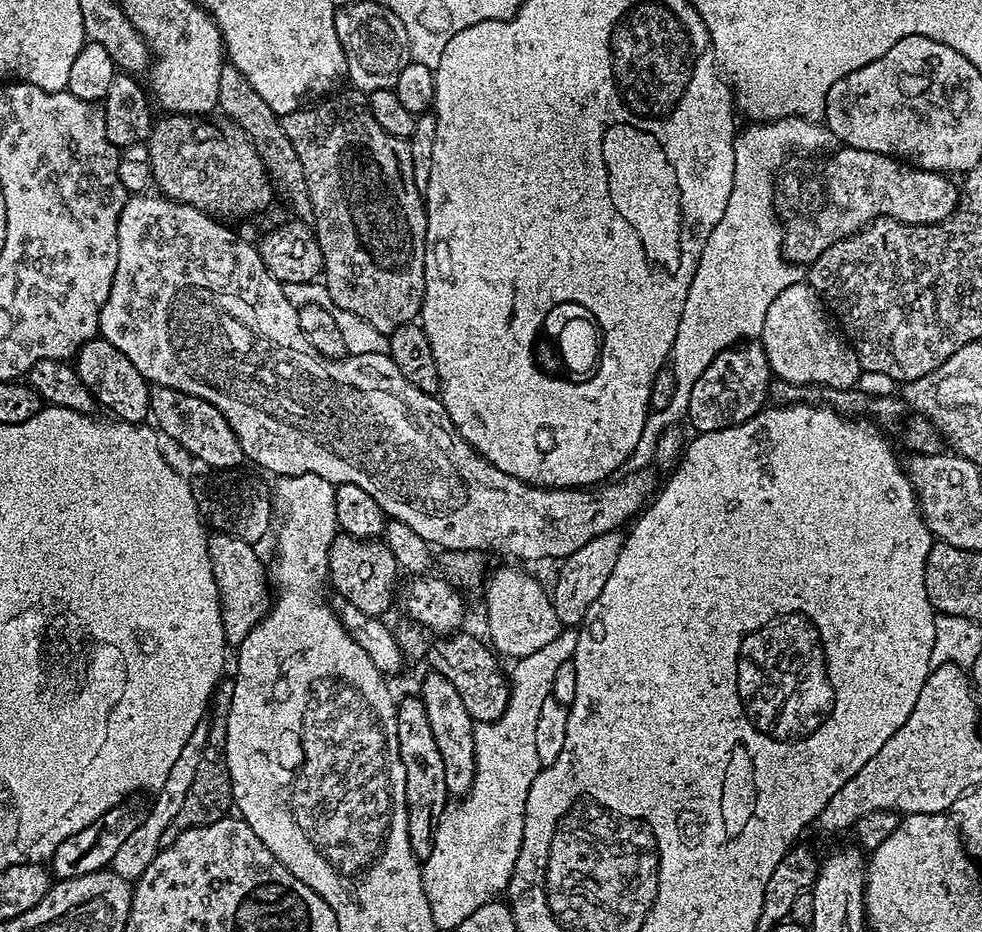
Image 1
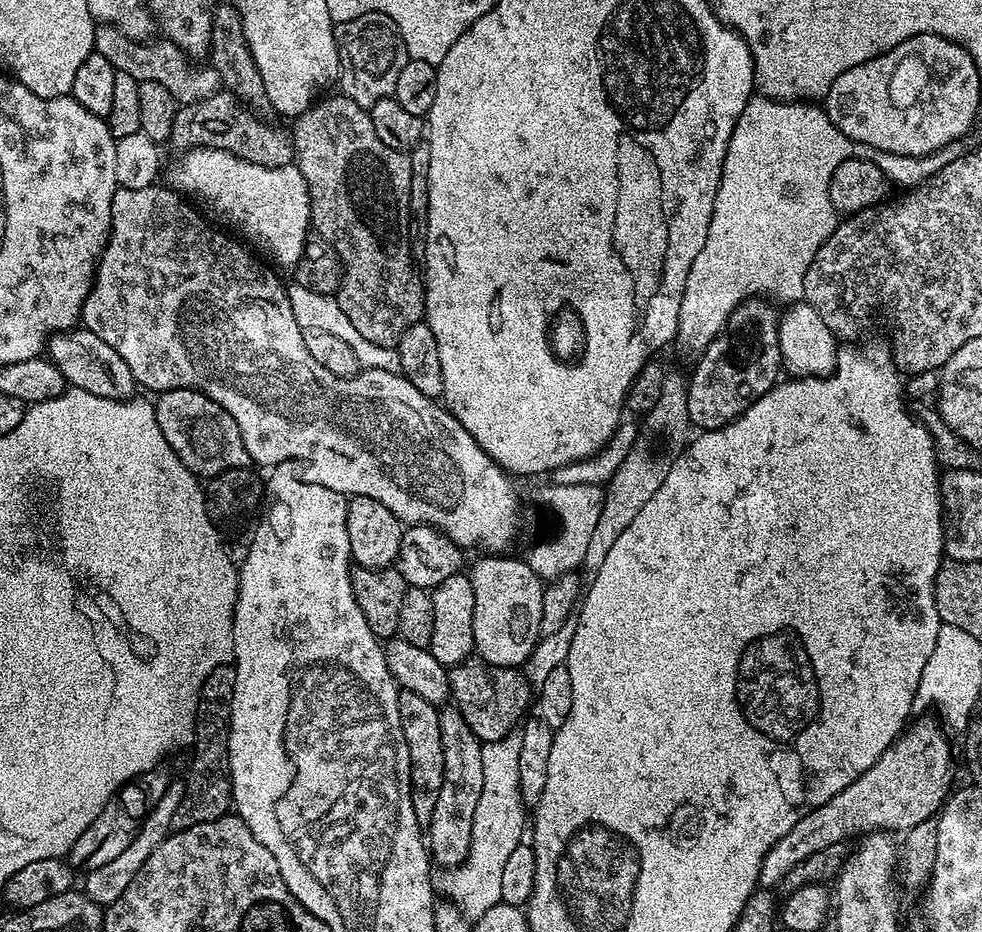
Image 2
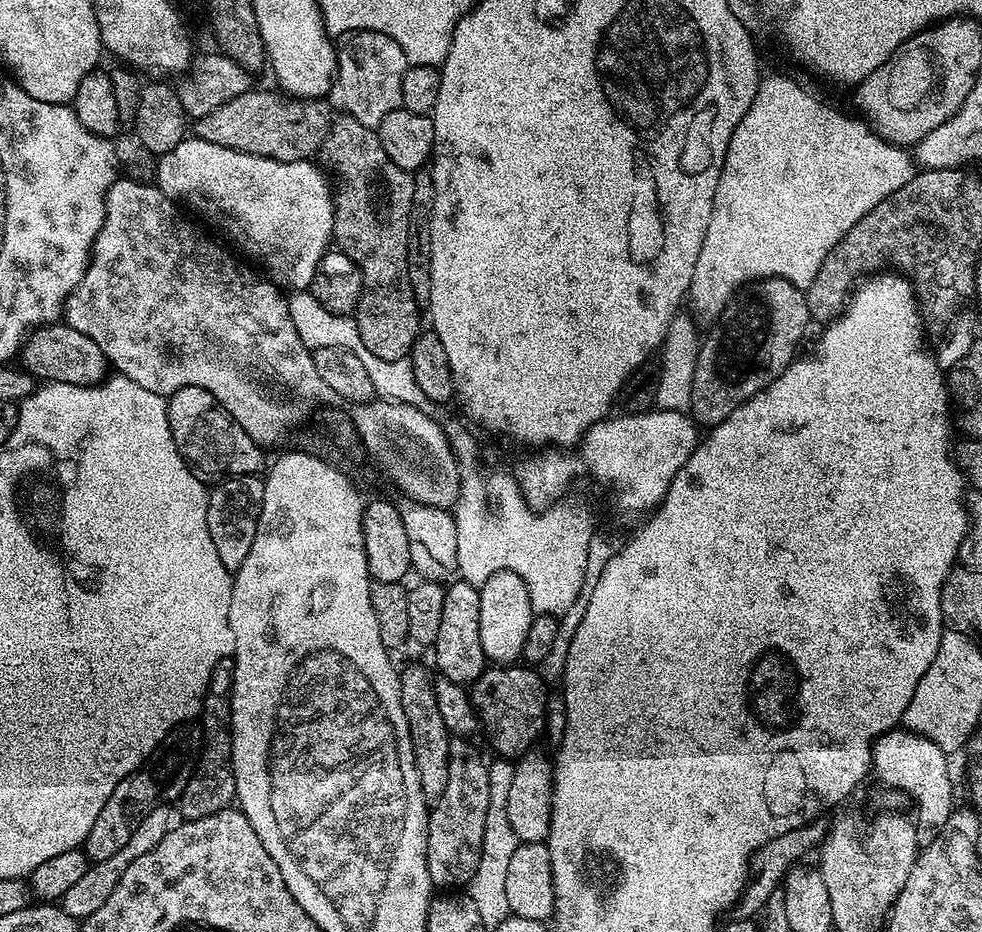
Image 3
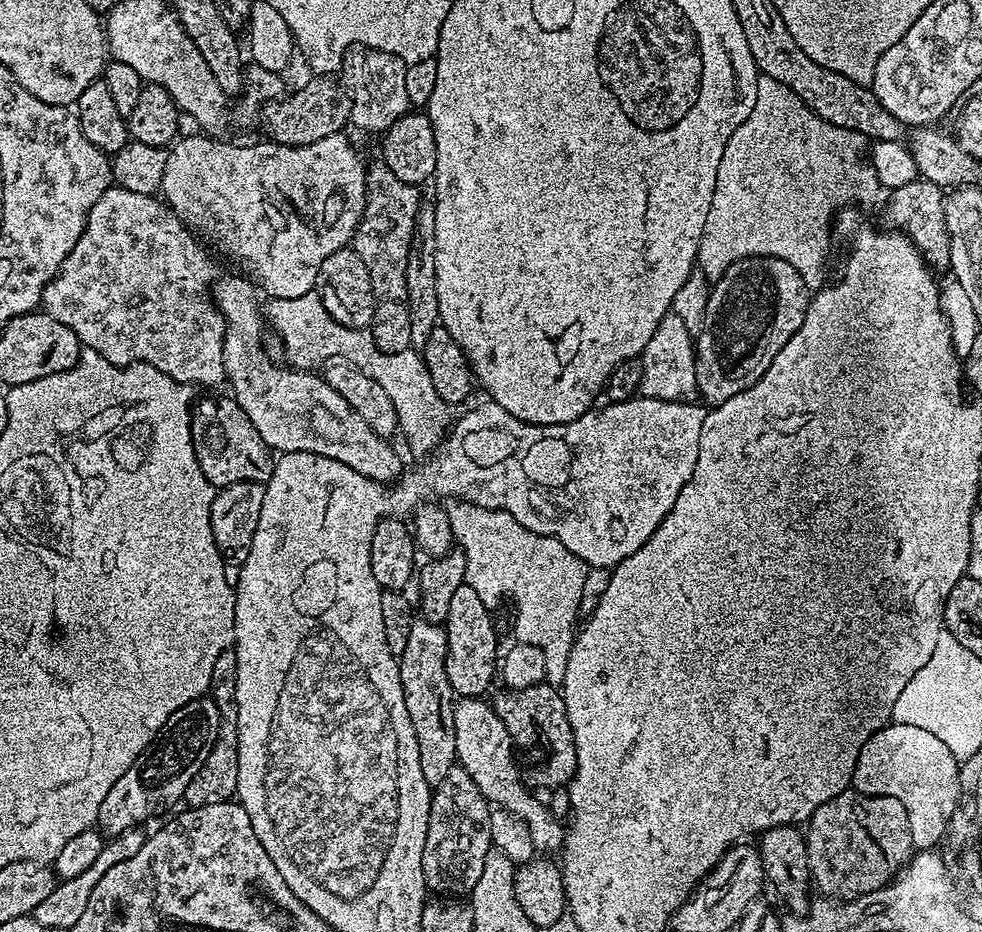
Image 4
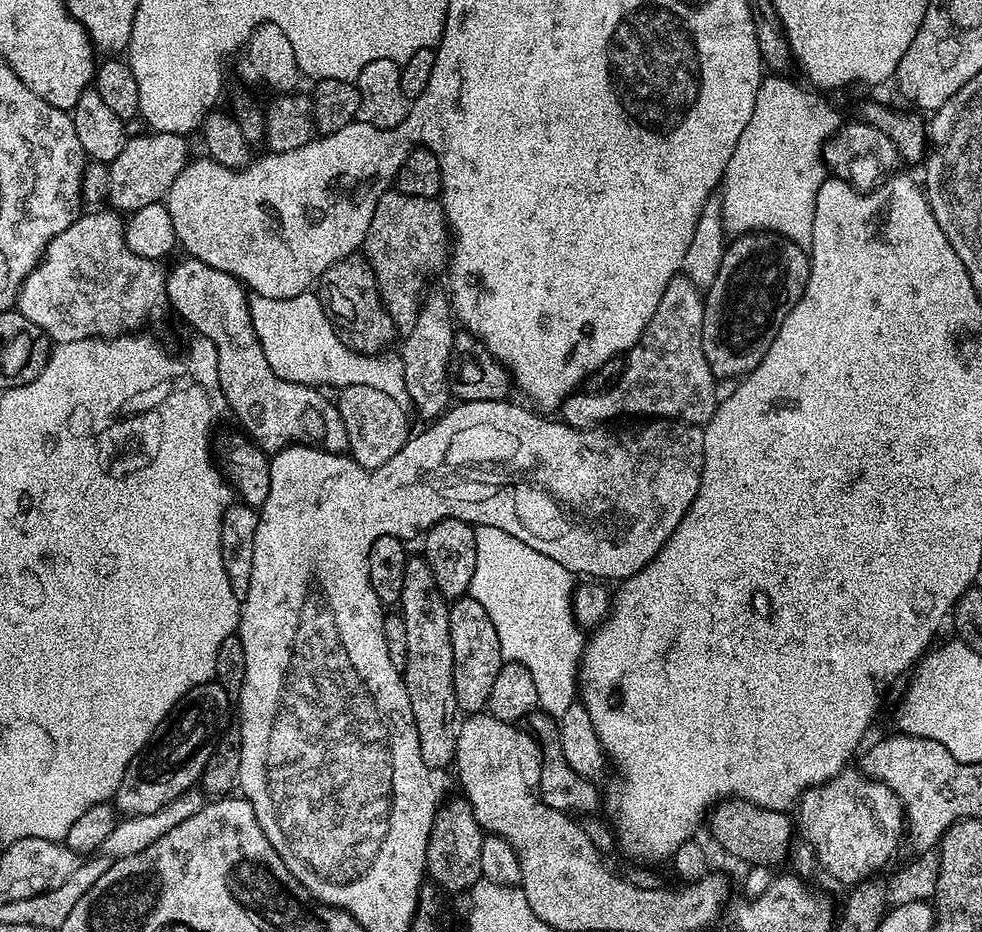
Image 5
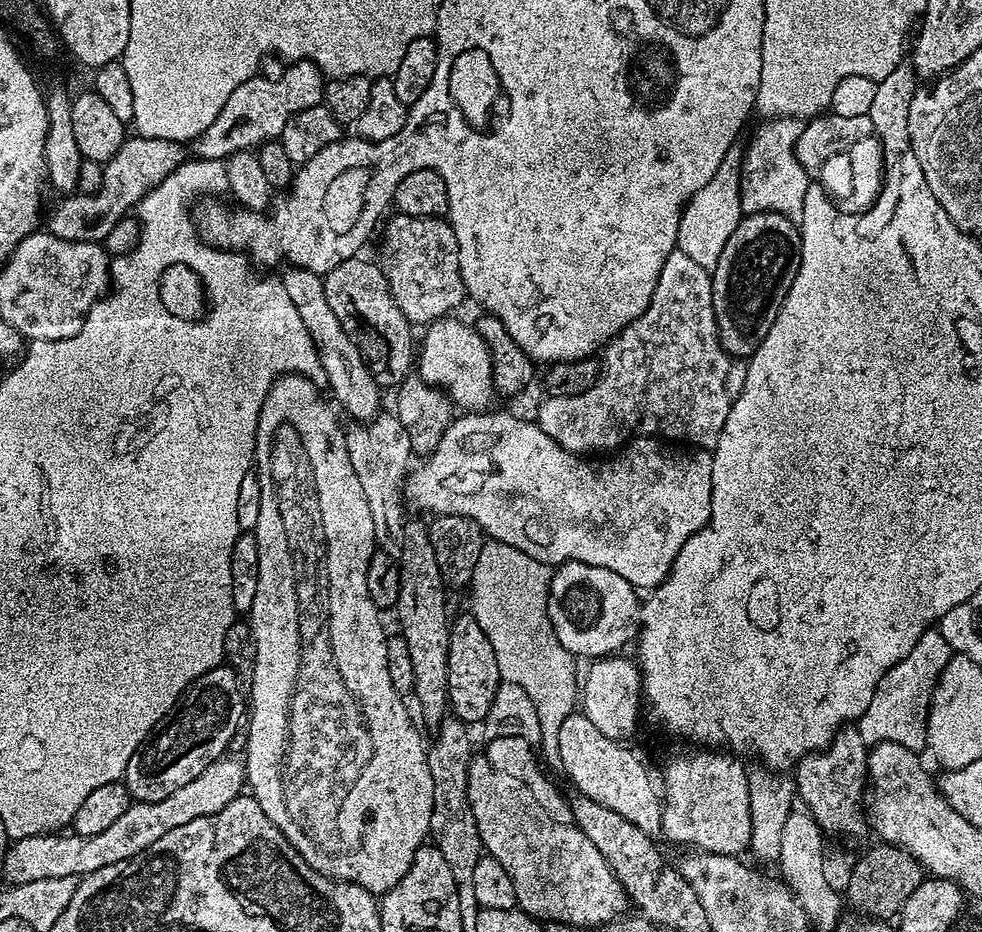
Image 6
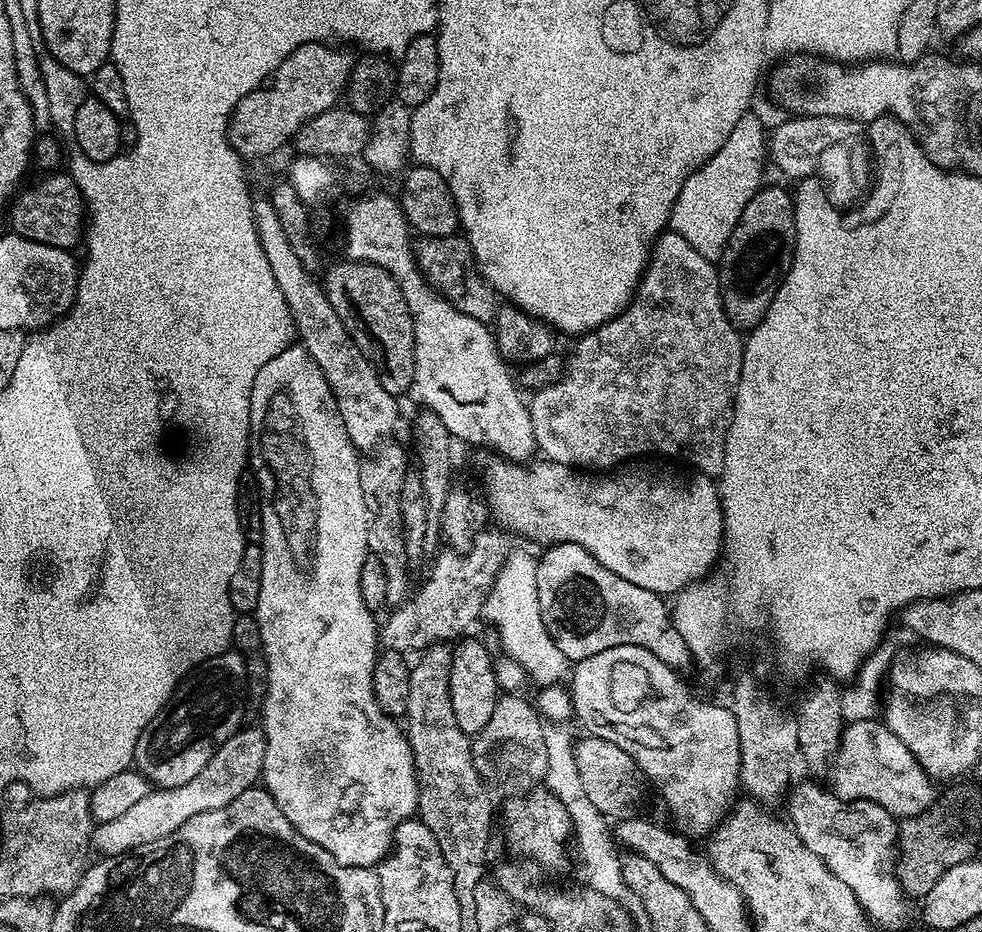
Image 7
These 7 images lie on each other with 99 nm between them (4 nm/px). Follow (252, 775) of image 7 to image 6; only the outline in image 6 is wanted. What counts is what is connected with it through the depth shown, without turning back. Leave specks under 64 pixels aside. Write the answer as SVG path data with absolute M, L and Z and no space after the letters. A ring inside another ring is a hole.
M225 754L210 762L210 766L206 766L206 770L202 770L202 774L194 778L194 782L186 782L186 786L174 790L170 798L162 798L162 802L133 802L126 814L116 819L107 830L102 830L102 834L45 834L12 840L8 851L2 856L4 876L8 879L5 881L13 885L34 882L38 878L89 876L94 870L102 870L102 866L114 866L114 862L122 862L142 854L146 846L154 846L154 842L170 834L174 826L186 826L186 822L194 822L194 818L206 818L206 814L218 814L222 806L234 802L234 798L241 795L245 788L245 761L235 760L232 754Z

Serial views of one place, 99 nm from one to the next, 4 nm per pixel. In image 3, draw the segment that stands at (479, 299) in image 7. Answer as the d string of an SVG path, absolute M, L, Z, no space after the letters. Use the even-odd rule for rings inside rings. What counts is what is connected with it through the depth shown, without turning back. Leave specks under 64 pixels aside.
M347 114L337 115L333 119L322 141L323 152L323 163L330 172L332 167L331 175L334 177L332 240L335 247L346 253L358 266L364 282L354 309L354 319L358 326L358 334L362 338L362 346L366 346L370 354L386 358L386 362L405 359L422 328L422 308L416 303L416 295L410 286L410 274L406 274L406 234L410 230L410 218L414 215L412 199L416 196L416 184L412 181L413 173L402 170L402 166L394 166L394 162L390 162L390 154L382 150L382 142L376 137L375 128L362 126L358 118Z

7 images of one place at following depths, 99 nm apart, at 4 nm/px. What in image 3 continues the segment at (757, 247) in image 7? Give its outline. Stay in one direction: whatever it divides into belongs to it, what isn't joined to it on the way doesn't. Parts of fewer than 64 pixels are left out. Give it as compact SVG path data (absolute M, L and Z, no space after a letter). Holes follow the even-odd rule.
M765 276L736 289L718 322L703 337L694 366L690 415L697 425L720 424L742 402L780 377L797 355L796 343L810 324L807 295L777 276Z

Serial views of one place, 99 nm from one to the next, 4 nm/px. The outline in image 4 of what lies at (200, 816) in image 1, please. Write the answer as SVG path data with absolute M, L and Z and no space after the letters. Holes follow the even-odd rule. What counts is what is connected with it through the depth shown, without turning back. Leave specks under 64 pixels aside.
M228 649L218 654L214 662L214 674L211 675L210 695L219 708L218 738L211 747L210 754L198 770L198 774L191 780L184 791L185 805L197 808L198 806L218 805L219 802L232 800L236 796L238 784L238 730L236 708L237 686L237 654L235 649Z

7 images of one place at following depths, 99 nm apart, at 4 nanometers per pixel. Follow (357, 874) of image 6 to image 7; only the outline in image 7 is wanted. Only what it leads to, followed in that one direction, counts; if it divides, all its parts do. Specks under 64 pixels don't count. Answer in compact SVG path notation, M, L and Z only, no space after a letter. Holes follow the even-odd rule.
M289 346L279 352L262 370L258 370L258 378L254 378L254 386L250 394L250 468L256 471L255 483L258 485L262 503L259 505L260 521L262 522L262 542L258 547L262 550L262 586L258 590L258 606L254 613L261 631L264 658L269 668L269 689L262 701L264 707L264 724L262 731L266 742L264 755L263 787L278 802L278 810L290 818L290 826L298 830L310 842L322 846L338 862L355 868L375 869L380 861L392 850L392 836L396 827L403 820L413 819L420 807L420 782L416 777L416 762L412 757L412 748L408 744L405 729L400 728L395 719L383 712L376 701L374 686L374 666L378 655L378 620L371 610L362 602L362 562L370 555L368 550L368 511L362 498L360 485L361 457L356 447L350 442L350 434L346 434L346 426L342 426L342 414L336 409L336 399L322 374L318 370L318 362L310 358L310 354L302 346Z

